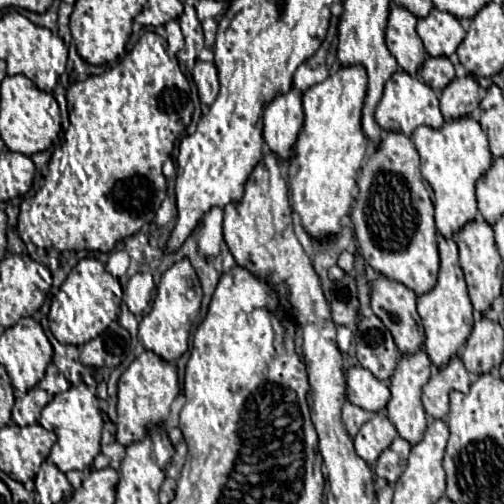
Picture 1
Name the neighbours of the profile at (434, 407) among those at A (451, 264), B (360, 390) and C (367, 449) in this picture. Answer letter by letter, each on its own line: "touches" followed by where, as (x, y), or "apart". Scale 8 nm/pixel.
A: touches (447, 362)
B: apart
C: apart

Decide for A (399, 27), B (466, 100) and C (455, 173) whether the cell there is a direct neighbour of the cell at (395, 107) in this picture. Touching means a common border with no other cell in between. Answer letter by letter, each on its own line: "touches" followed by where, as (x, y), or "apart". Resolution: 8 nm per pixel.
A: touches (408, 72)
B: touches (439, 107)
C: touches (428, 126)

